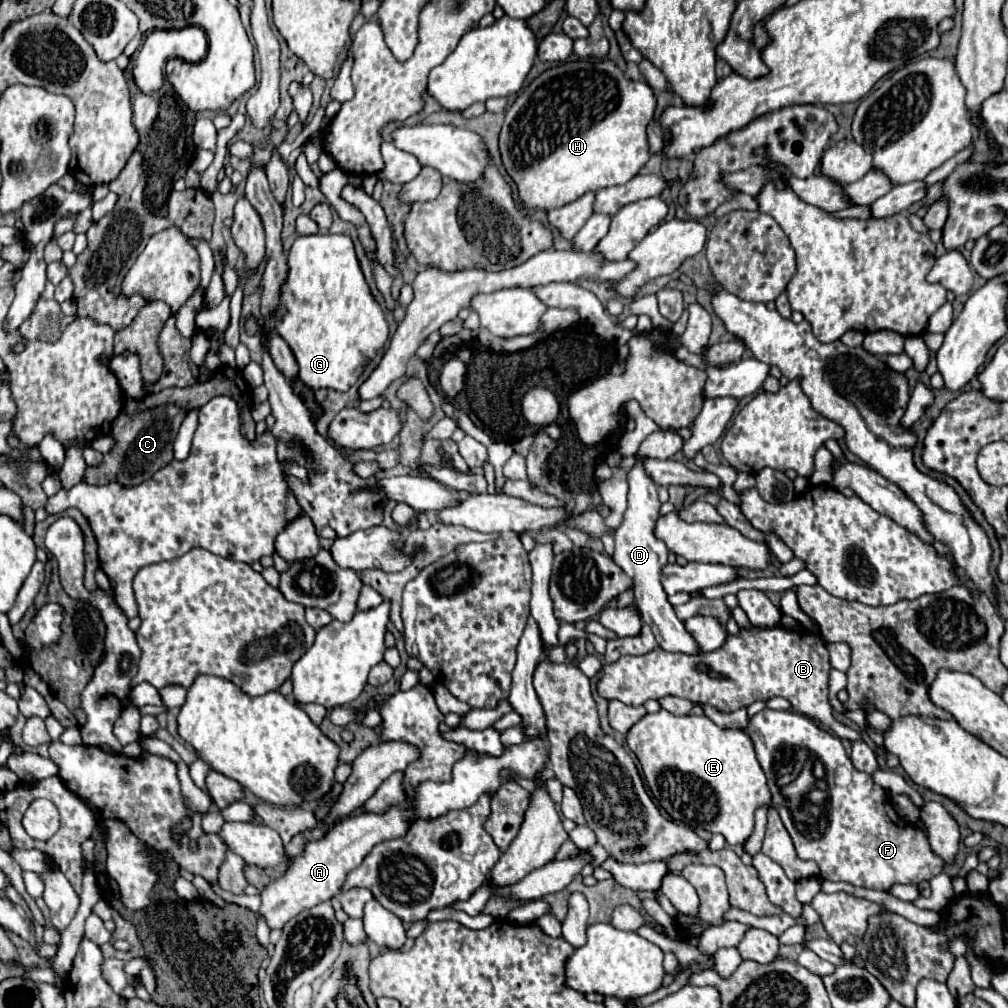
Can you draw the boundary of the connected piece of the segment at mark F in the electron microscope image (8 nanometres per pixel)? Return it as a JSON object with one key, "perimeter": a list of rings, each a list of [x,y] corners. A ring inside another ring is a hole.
{"perimeter":[[[763,709],[749,717],[745,733],[755,745],[757,759],[773,793],[773,807],[779,811],[797,855],[815,861],[821,869],[821,879],[887,891],[897,883],[919,885],[921,881],[931,881],[943,871],[945,863],[931,851],[923,831],[903,821],[895,813],[889,793],[877,785],[871,775],[851,765],[839,737],[817,727],[801,713],[773,709]],[[813,765],[823,767],[823,777],[817,779],[817,787],[827,795],[821,817],[811,817],[805,813],[807,809],[801,809],[801,805],[809,803],[807,799],[795,801],[785,793],[785,787],[795,779],[799,769],[813,769]]]}

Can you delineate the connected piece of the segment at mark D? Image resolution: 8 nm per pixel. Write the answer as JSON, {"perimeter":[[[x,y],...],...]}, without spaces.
{"perimeter":[[[641,457],[639,463],[629,471],[627,475],[629,481],[629,495],[627,495],[627,509],[623,515],[623,523],[615,529],[615,553],[613,561],[633,579],[635,583],[635,605],[641,611],[643,621],[653,629],[655,639],[663,651],[675,651],[675,653],[685,653],[685,655],[699,655],[699,643],[691,639],[689,631],[683,627],[683,623],[677,619],[673,607],[667,601],[667,595],[661,587],[661,567],[667,563],[669,549],[667,545],[657,539],[655,535],[655,523],[659,519],[659,499],[657,499],[657,485],[645,475]]]}

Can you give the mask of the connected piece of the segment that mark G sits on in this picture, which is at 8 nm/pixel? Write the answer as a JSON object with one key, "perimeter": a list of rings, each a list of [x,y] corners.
{"perimeter":[[[331,233],[301,235],[301,237],[295,239],[293,247],[291,247],[289,253],[287,253],[287,267],[289,267],[289,269],[287,269],[287,279],[285,279],[285,283],[283,283],[281,291],[279,291],[279,309],[277,309],[281,321],[277,321],[275,329],[277,329],[277,333],[287,341],[287,345],[291,347],[291,351],[293,351],[293,355],[295,355],[295,361],[297,361],[297,365],[299,365],[299,379],[301,379],[307,387],[311,387],[311,389],[329,387],[329,389],[335,389],[335,391],[347,391],[347,389],[359,379],[359,375],[363,373],[367,361],[371,361],[371,359],[377,355],[377,351],[385,345],[385,341],[387,341],[387,337],[389,337],[389,325],[387,325],[387,321],[385,321],[385,313],[383,313],[383,309],[379,307],[379,303],[373,299],[373,295],[371,295],[371,291],[369,291],[369,287],[367,287],[367,283],[365,283],[365,279],[363,279],[363,273],[361,273],[361,269],[359,269],[357,257],[355,257],[353,241],[351,241],[351,237],[347,237],[347,235],[331,235]]]}

